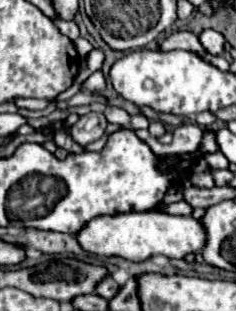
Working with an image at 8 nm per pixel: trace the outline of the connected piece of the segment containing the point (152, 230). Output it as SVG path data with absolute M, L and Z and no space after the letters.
M148 210L114 216L96 216L76 232L76 240L82 250L90 254L120 256L130 262L142 262L156 254L164 254L168 258L184 258L190 252L200 252L204 242L204 230L200 222L192 216L170 216L158 210Z

